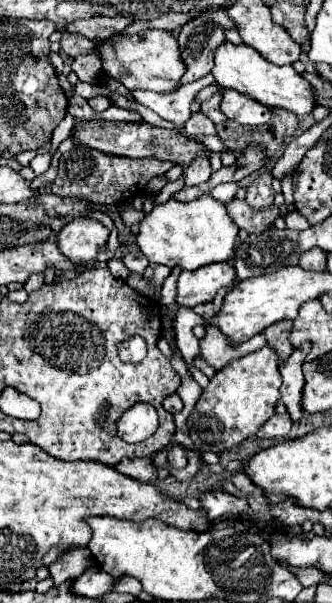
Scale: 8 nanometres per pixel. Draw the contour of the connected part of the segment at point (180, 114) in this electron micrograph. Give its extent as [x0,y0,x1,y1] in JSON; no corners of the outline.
[129,75,215,125]

